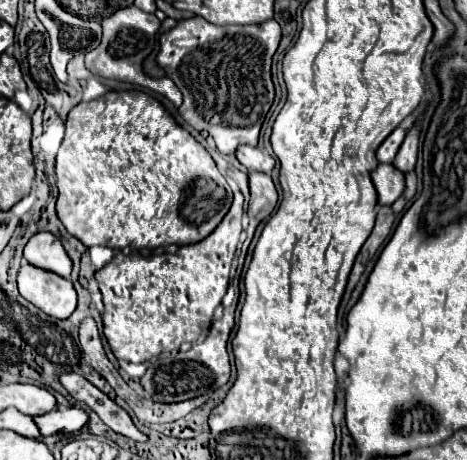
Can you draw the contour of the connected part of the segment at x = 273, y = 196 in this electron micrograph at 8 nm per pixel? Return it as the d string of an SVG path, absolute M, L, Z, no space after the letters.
M250 172L250 201L247 209L249 226L241 254L247 254L256 226L274 212L276 202L278 202L278 192L274 188L272 178L268 174L262 174L262 172Z

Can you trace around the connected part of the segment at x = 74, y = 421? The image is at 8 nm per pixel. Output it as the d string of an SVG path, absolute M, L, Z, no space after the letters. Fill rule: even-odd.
M66 408L66 410L52 410L48 414L40 414L34 418L34 424L40 430L40 436L52 436L58 432L76 432L88 420L88 414L80 408Z

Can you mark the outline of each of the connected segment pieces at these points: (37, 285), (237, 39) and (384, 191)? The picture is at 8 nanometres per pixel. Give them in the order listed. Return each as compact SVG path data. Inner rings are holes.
M26 260L18 272L18 290L28 302L52 318L64 320L76 310L76 290L72 282L54 272L30 266Z
M202 16L182 20L178 26L160 38L160 54L158 64L166 70L168 78L174 80L174 84L184 94L184 102L180 106L180 116L196 130L206 130L218 150L222 154L234 154L238 146L248 144L256 146L260 128L264 122L264 116L268 114L272 102L274 102L274 84L270 78L270 64L272 56L280 44L280 24L276 20L268 20L264 24L252 24L252 26L214 26L206 22ZM178 38L192 38L190 46L176 46L174 40Z
M378 164L372 172L372 182L378 192L378 202L390 206L404 192L404 174L394 164Z

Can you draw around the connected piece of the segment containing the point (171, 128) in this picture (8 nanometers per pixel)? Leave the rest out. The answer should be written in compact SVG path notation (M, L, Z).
M126 90L126 92L106 92L102 98L92 100L92 102L80 102L76 108L72 108L72 112L68 114L66 120L66 136L62 142L62 148L56 156L56 176L60 178L62 174L62 190L58 188L60 196L56 202L56 212L62 220L62 224L66 226L66 230L76 236L84 246L110 246L114 250L120 248L158 248L158 246L166 246L166 244L196 244L200 240L204 240L224 218L224 214L228 212L230 204L232 204L232 190L226 184L224 176L218 172L212 156L204 150L202 144L196 142L194 136L190 136L190 132L186 132L184 128L180 128L174 118L164 110L164 106L148 96L146 92L138 92L138 90Z

